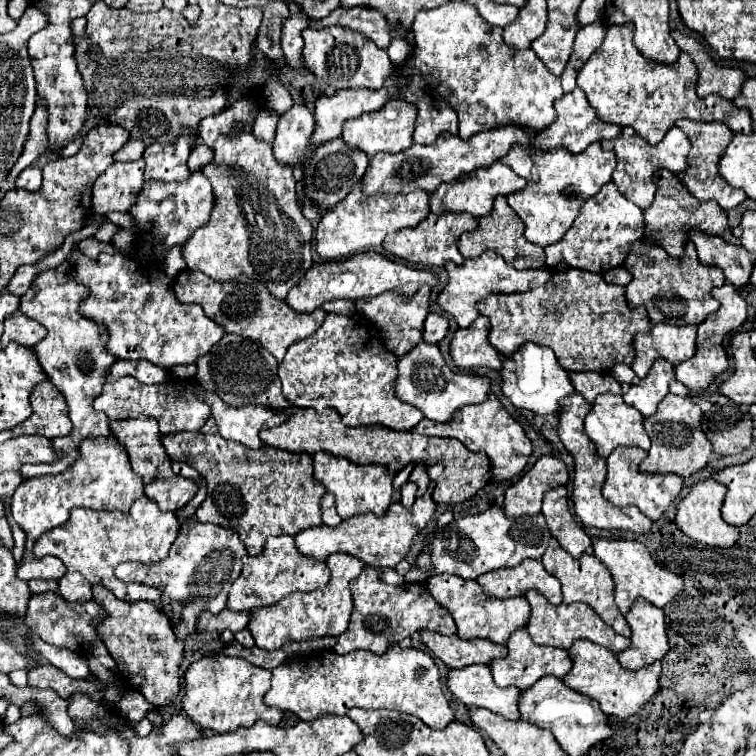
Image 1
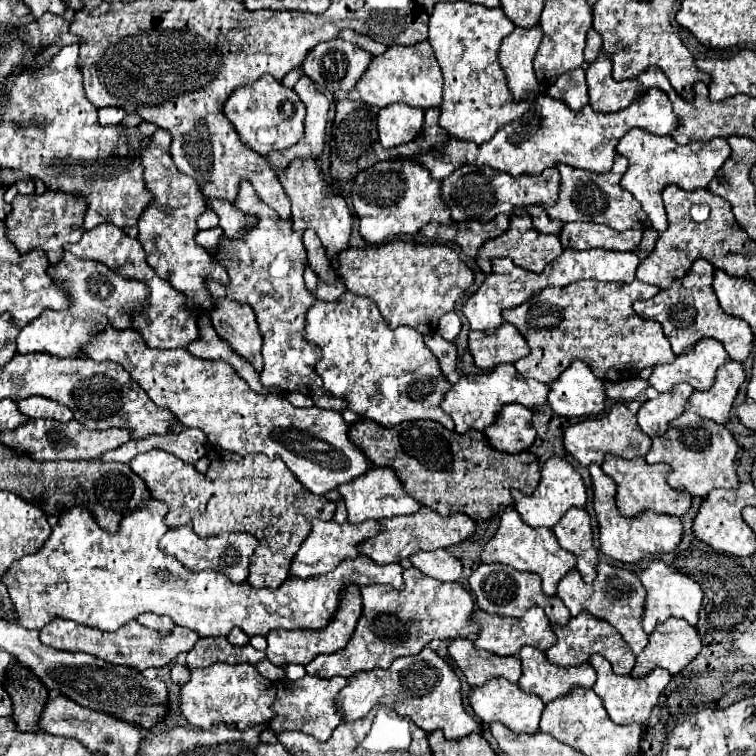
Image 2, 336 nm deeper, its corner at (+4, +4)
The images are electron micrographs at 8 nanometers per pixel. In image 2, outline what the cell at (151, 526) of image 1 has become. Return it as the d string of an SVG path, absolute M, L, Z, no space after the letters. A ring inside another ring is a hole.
M156 498L146 500L146 506L138 506L134 514L122 518L122 524L118 532L108 532L98 526L94 514L86 510L84 506L74 506L70 510L64 510L60 514L58 524L52 528L52 536L44 542L42 550L36 554L24 556L16 560L8 574L2 576L2 582L6 584L10 598L14 602L18 620L24 628L34 628L40 630L44 628L50 620L56 616L74 620L84 626L94 626L100 630L118 630L126 622L136 620L140 614L154 612L154 614L168 614L176 626L188 628L198 632L200 638L208 636L226 636L234 626L242 628L248 636L266 636L270 630L276 628L286 628L286 630L320 630L326 626L330 620L332 612L338 606L340 600L340 590L352 582L356 586L368 586L368 584L392 584L394 588L402 590L404 580L402 580L402 568L400 564L386 564L378 566L374 560L368 556L358 556L350 560L342 560L332 572L314 576L314 578L288 578L282 582L280 588L270 590L270 588L254 588L248 582L234 584L228 576L218 574L214 570L204 570L204 572L190 572L184 568L174 556L162 552L158 548L160 538L166 534L166 524L164 516L168 512L168 506L164 502L158 502Z

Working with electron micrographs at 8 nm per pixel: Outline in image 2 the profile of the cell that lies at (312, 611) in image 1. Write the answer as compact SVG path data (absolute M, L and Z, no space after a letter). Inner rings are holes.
M346 586L342 590L342 602L338 604L338 610L334 610L334 618L322 628L322 630L274 630L266 636L268 648L266 648L266 658L276 664L276 666L286 666L286 664L308 664L314 660L318 654L330 654L346 646L350 640L356 622L362 614L362 600L360 600L360 588L358 586Z

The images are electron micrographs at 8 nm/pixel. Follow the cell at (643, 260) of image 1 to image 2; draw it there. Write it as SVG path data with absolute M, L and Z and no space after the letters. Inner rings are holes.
M696 260L684 278L676 278L668 288L660 290L650 300L634 302L634 312L642 318L656 320L662 324L664 334L668 336L674 354L682 354L686 348L694 346L696 340L710 336L722 342L730 358L744 362L752 352L754 334L744 320L730 316L720 308L718 298L712 290L712 278L714 278L714 266L710 266L710 262L706 260Z

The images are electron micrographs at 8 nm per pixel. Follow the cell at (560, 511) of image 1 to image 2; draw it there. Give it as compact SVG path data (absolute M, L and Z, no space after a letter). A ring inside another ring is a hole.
M570 508L552 528L552 532L558 544L576 556L576 570L582 574L582 580L590 584L596 578L598 552L592 546L588 512L584 508Z

